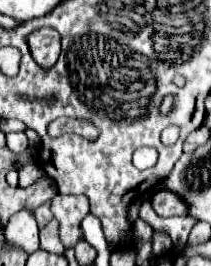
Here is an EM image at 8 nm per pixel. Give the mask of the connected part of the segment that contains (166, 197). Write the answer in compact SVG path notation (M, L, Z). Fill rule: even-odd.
M159 189L151 195L151 207L159 217L173 217L173 215L187 215L187 205L171 191Z

